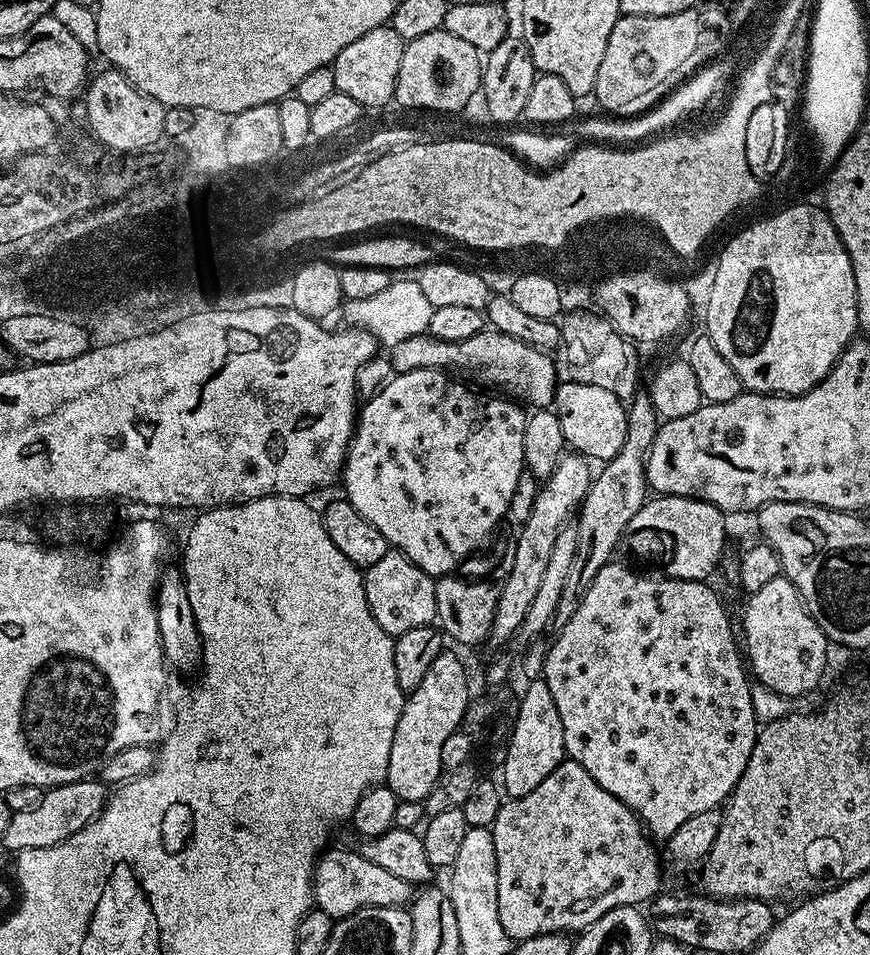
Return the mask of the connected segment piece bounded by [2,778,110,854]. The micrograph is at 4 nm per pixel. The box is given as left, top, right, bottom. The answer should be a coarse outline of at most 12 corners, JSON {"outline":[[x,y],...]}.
{"outline":[[98,778],[49,788],[18,810],[2,844],[58,846],[108,803]]}

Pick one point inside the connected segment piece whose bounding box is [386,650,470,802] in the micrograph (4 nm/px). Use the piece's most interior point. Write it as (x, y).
(432, 712)

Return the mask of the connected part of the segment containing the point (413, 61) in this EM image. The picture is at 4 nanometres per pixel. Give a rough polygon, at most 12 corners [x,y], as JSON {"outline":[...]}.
{"outline":[[443,30],[407,41],[395,103],[460,114],[482,56]]}

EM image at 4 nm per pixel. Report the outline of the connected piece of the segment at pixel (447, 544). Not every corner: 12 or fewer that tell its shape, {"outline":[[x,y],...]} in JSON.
{"outline":[[436,368],[359,409],[343,495],[426,575],[509,515],[528,416]]}

